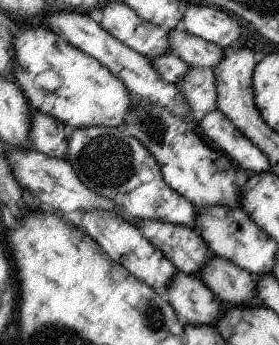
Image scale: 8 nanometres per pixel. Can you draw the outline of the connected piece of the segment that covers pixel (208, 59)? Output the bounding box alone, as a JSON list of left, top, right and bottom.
[168,28,223,71]

